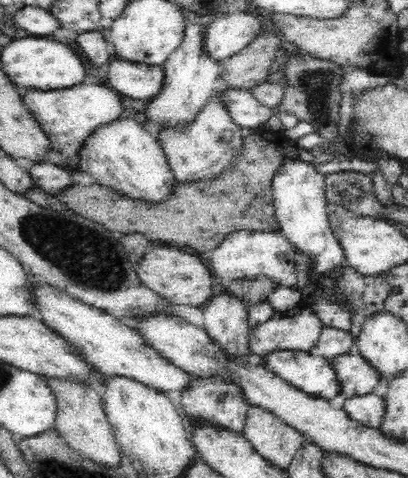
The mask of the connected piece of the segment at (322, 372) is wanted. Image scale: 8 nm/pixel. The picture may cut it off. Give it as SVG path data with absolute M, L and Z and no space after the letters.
M287 350L272 353L261 362L304 393L327 400L342 395L342 385L328 358Z

